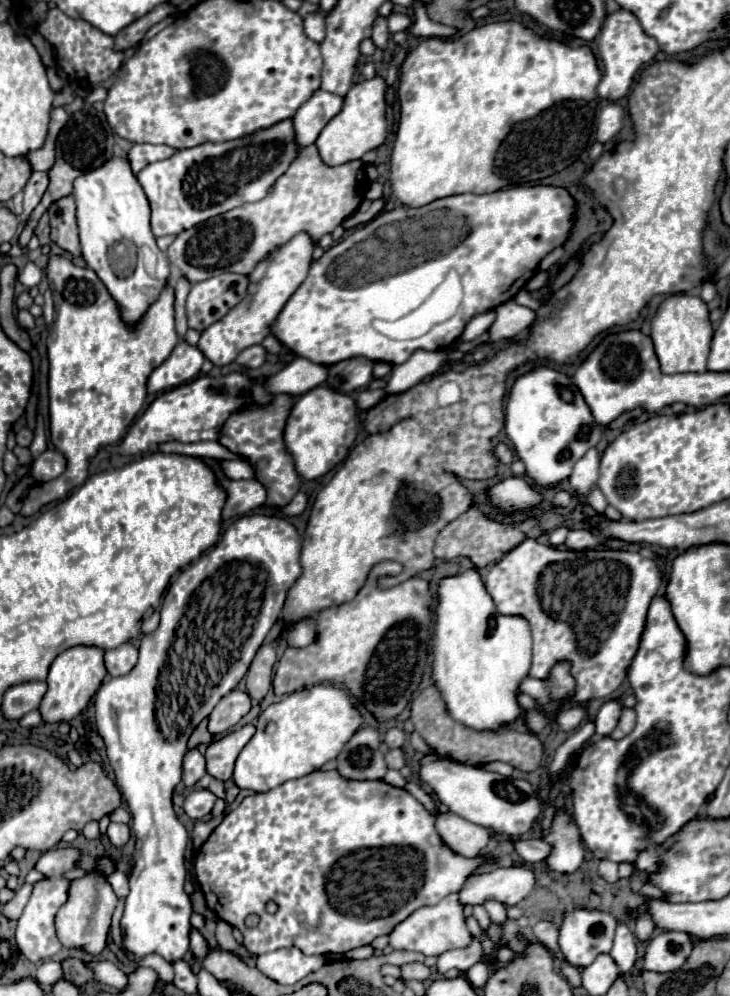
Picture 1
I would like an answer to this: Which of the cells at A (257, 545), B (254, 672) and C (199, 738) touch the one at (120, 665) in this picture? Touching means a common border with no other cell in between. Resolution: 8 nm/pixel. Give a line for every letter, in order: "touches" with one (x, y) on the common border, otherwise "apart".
A: touches (134, 664)
B: apart
C: apart

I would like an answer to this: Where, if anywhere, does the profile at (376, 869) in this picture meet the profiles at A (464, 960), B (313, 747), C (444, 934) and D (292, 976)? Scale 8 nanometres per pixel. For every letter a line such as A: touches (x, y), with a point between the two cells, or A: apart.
A: apart
B: touches (286, 781)
C: touches (421, 907)
D: touches (291, 947)

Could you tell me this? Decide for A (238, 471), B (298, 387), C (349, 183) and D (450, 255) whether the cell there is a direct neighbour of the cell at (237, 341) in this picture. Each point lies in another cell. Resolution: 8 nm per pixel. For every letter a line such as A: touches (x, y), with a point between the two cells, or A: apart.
A: apart
B: apart
C: touches (283, 245)
D: touches (291, 295)

